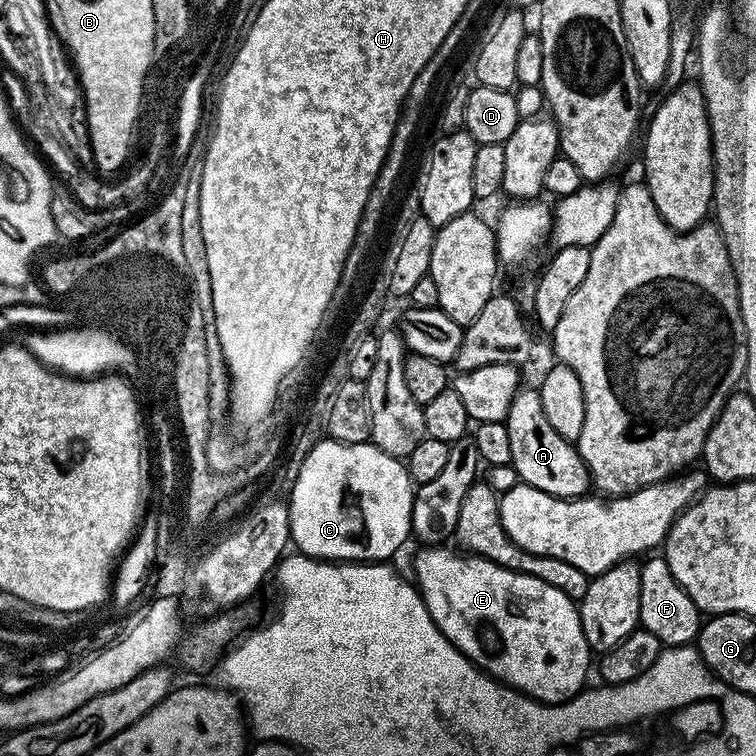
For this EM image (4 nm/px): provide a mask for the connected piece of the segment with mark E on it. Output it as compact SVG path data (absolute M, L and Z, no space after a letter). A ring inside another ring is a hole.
M424 546L421 547L420 550L421 552L417 554L416 561L413 562L412 568L416 571L414 583L419 591L420 597L424 600L426 610L430 614L433 622L438 626L438 630L442 630L444 637L447 638L463 656L468 657L481 672L487 672L493 680L499 680L507 684L508 687L532 697L533 700L539 700L541 704L565 704L567 700L571 700L572 697L582 691L585 687L584 679L588 676L588 656L590 657L590 649L584 637L584 631L582 630L580 610L577 601L570 599L566 594L562 594L562 590L550 586L550 582L542 582L542 578L534 578L525 572L515 572L509 568L503 568L481 556L465 554L460 550L451 552L448 546Z

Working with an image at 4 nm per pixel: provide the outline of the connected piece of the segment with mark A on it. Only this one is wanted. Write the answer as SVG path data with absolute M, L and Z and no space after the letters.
M524 386L516 393L514 402L510 402L506 423L510 434L511 465L523 483L563 500L575 500L589 491L588 467L582 462L579 447L562 438L554 426L546 422L540 394L535 387Z

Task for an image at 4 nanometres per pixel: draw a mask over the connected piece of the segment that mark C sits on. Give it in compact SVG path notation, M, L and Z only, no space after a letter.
M331 438L321 439L310 454L306 456L300 468L298 478L292 481L290 498L288 498L288 517L290 518L291 534L289 539L301 555L314 557L317 560L331 560L339 563L383 563L393 559L392 556L405 544L407 538L411 537L411 516L415 497L415 487L408 473L407 465L399 458L386 454L385 451L371 442L366 443L340 443Z

